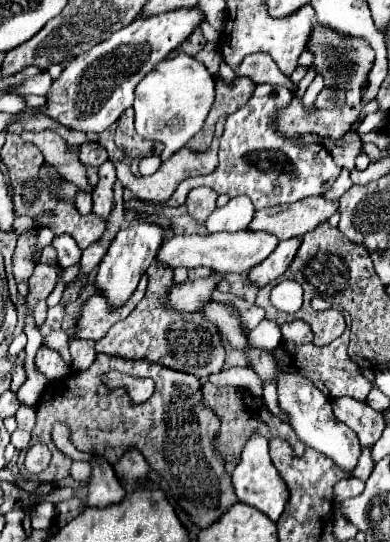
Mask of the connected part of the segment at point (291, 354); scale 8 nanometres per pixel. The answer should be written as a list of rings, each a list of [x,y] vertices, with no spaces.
[[[345,312],[346,331],[342,333],[342,337],[338,337],[336,341],[332,341],[330,345],[314,347],[312,343],[306,345],[293,346],[293,343],[281,342],[274,351],[272,357],[276,359],[276,363],[280,363],[280,371],[300,371],[300,375],[304,375],[306,379],[312,379],[312,383],[316,383],[316,387],[320,387],[320,391],[324,391],[324,395],[328,395],[328,399],[338,399],[338,397],[352,397],[356,401],[366,401],[368,393],[372,391],[372,383],[362,377],[360,367],[350,361],[348,357],[348,345],[350,341],[350,329],[352,320],[350,315]]]

